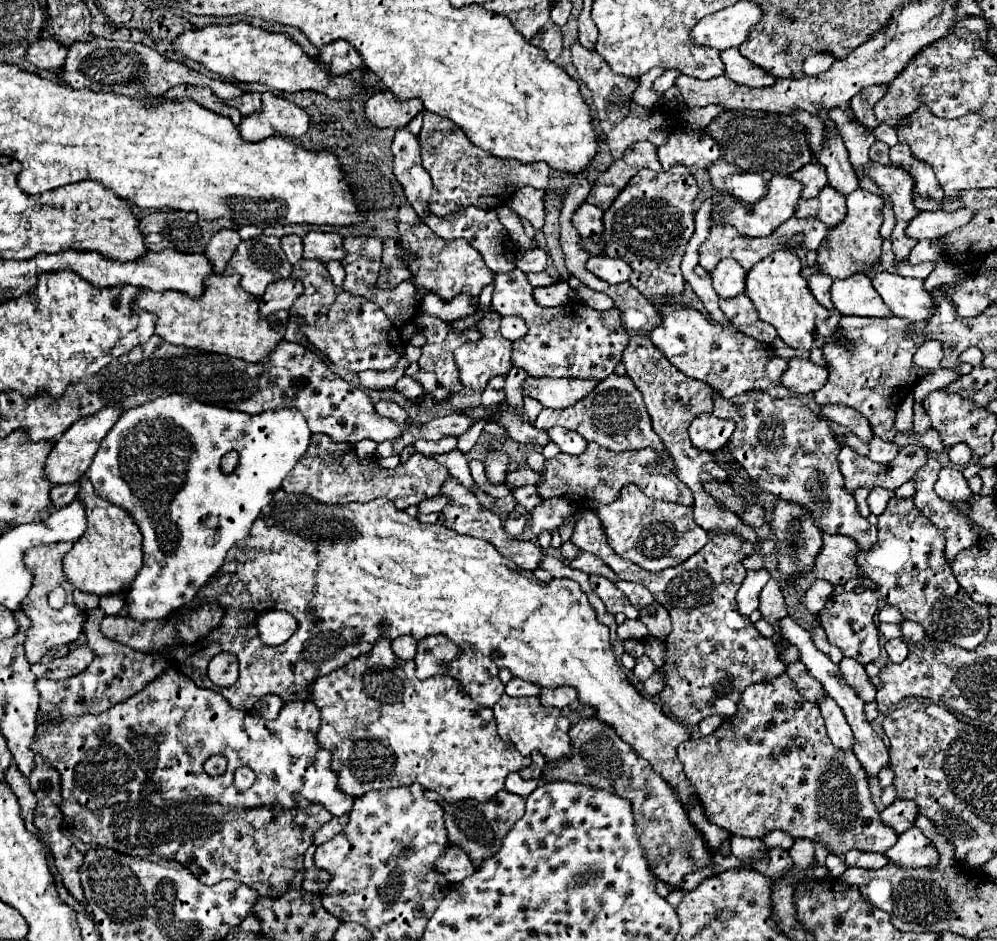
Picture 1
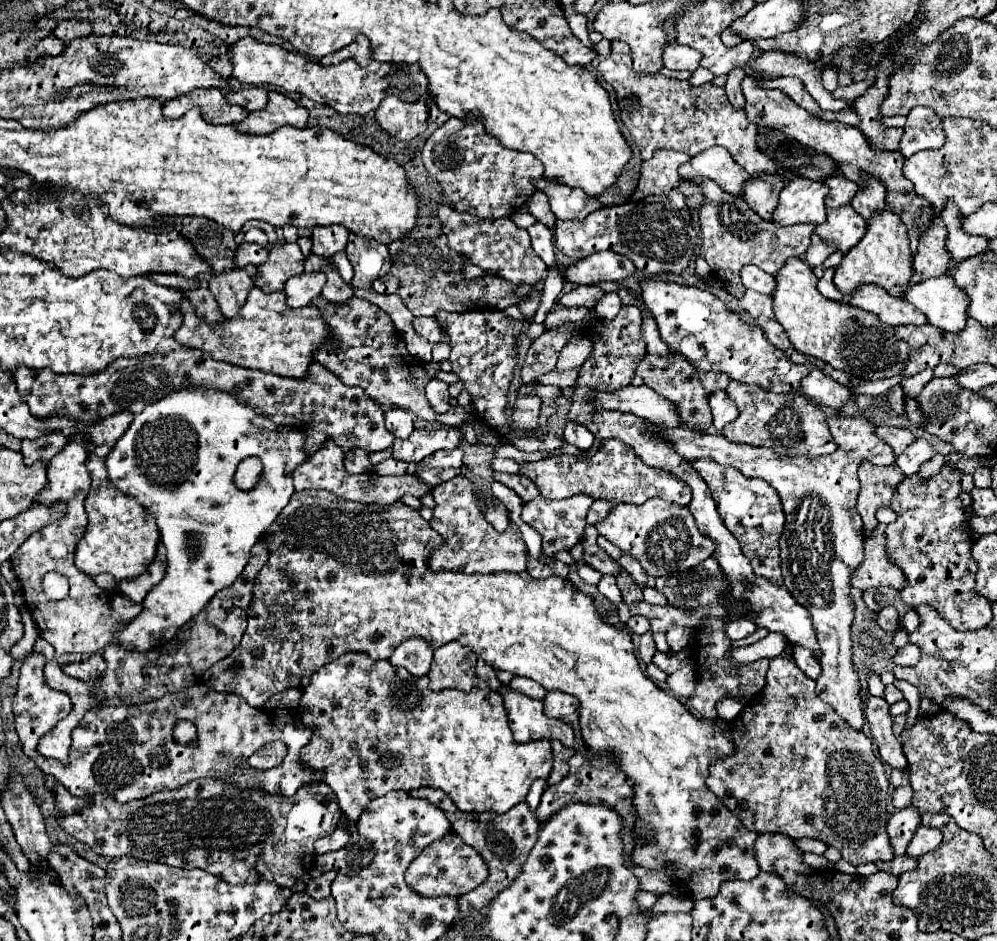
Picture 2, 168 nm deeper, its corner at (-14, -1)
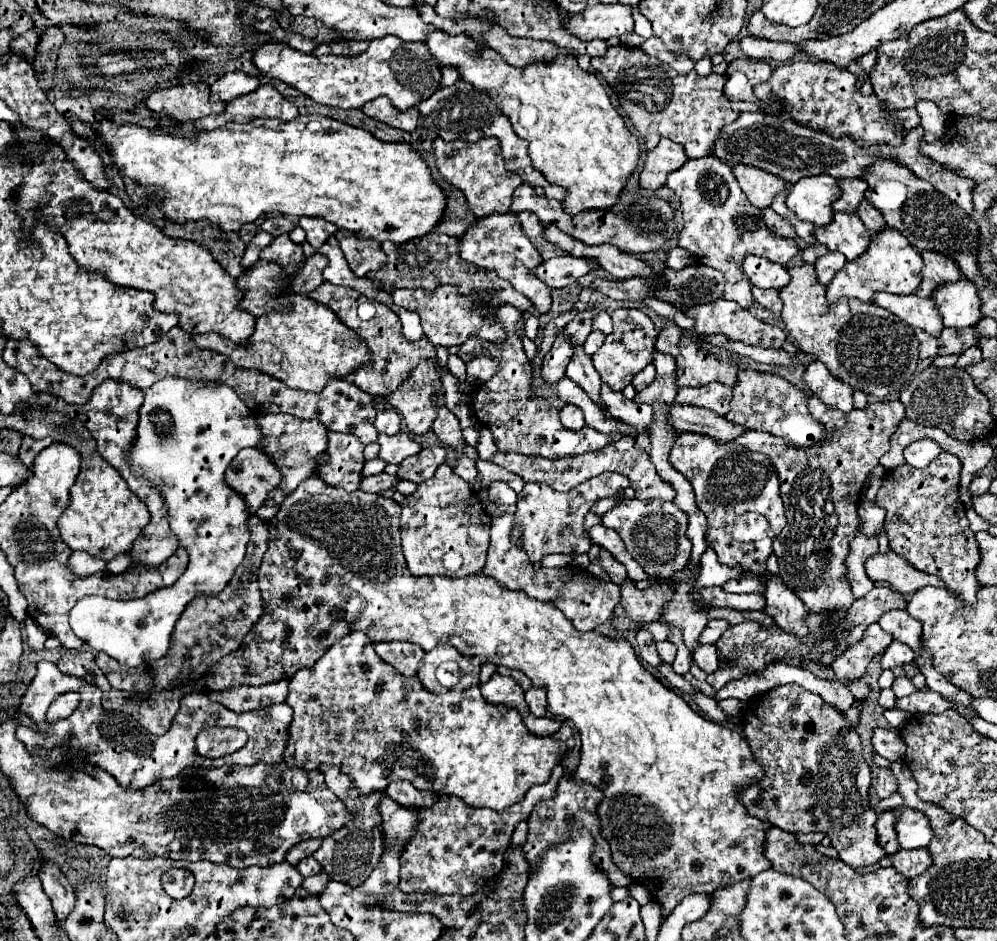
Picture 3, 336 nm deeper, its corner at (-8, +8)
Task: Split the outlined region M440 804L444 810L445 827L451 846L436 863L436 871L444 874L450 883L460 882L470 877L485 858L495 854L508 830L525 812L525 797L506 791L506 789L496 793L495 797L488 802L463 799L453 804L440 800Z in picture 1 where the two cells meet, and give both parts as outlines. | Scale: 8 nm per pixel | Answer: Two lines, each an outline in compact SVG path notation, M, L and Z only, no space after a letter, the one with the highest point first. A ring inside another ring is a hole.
M502 789L488 802L477 802L473 799L463 799L449 804L440 800L445 816L445 827L448 831L449 843L458 846L470 857L474 869L481 866L485 858L489 858L499 850L502 840L508 830L525 812L525 797Z
M451 845L436 863L436 871L444 874L450 883L460 882L475 872L468 854L460 847Z

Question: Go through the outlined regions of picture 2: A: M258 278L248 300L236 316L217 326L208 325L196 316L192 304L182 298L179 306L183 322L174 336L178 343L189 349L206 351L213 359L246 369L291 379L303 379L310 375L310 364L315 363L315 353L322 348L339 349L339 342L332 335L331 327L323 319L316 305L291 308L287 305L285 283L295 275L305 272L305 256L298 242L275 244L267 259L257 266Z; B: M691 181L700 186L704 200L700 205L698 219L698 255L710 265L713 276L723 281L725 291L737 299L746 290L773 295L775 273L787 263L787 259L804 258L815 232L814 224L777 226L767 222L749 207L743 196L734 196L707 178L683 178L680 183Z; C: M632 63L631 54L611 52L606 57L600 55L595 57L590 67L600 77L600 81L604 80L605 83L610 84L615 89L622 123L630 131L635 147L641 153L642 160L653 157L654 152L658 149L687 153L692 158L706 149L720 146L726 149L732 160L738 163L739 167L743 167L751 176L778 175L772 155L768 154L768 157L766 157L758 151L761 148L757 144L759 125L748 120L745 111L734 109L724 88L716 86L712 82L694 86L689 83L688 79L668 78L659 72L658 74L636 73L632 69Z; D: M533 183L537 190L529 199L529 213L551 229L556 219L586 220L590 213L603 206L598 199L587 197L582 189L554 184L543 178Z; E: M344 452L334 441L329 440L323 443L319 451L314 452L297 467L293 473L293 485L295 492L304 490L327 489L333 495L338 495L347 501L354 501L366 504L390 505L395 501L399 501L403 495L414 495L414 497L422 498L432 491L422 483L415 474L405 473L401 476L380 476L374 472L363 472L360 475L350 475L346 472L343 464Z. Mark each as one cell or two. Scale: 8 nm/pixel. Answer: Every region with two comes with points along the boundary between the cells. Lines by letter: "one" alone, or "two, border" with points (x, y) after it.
A: two, border (255, 286), (258, 286), (265, 292), (283, 290)
B: two, border (774, 274), (763, 270), (756, 264), (746, 264), (740, 270), (740, 280), (747, 289)
C: one
D: two, border (536, 190), (541, 191), (547, 197), (550, 210), (557, 218)
E: one

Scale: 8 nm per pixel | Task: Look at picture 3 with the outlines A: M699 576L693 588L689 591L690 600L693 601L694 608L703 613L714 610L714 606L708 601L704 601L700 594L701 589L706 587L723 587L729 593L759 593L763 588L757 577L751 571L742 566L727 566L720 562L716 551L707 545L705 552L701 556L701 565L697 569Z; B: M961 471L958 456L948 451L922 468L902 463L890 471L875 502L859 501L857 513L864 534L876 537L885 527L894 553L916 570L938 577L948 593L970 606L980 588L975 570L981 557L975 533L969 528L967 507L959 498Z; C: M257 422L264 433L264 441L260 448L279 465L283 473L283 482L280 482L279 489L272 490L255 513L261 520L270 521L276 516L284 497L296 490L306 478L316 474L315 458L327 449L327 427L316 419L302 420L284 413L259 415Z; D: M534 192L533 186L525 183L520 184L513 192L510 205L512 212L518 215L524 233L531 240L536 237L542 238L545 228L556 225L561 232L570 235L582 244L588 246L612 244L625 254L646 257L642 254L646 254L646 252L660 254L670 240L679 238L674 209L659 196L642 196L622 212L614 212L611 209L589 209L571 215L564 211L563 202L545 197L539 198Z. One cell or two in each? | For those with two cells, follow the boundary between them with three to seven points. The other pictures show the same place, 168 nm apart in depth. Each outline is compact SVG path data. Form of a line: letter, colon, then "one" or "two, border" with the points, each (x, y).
A: two, border (752, 575), (742, 576), (738, 580), (730, 580), (723, 587)
B: two, border (875, 502), (885, 510), (883, 526)
C: one
D: two, border (517, 214), (527, 210), (545, 227)

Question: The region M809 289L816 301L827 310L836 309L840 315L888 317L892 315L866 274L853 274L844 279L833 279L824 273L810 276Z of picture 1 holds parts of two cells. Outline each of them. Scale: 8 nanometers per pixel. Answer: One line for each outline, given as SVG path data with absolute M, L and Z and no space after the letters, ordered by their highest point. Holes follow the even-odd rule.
M824 273L810 276L807 280L809 289L816 301L827 310L835 309L830 297L830 290L834 279Z
M853 274L844 279L834 279L832 282L830 297L834 307L840 315L861 317L888 317L892 315L880 295L871 284L871 277L866 274Z

